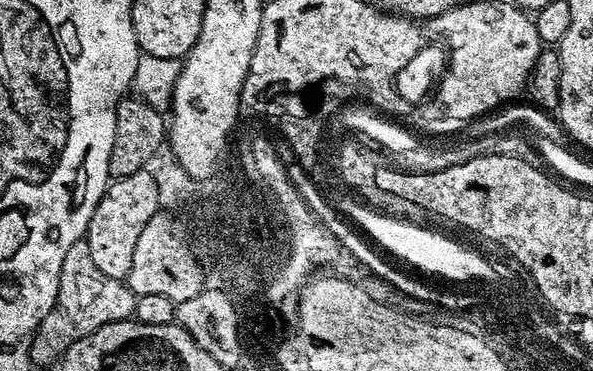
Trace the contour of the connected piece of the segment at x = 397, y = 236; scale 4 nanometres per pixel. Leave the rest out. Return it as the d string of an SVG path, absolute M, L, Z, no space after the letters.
M348 193L346 195L348 196L345 199L337 201L337 209L346 215L350 219L348 221L354 224L367 238L370 238L372 241L374 239L396 258L412 265L413 270L419 272L422 269L428 269L428 271L442 273L446 277L460 277L460 279L466 279L466 277L488 277L488 281L494 283L494 279L490 279L490 277L494 277L492 269L484 261L480 261L476 255L462 251L460 247L456 247L454 243L448 243L446 239L442 239L438 235L432 235L432 233L426 233L426 231L420 231L420 229L414 229L414 227L408 227L408 225L400 225L400 223L395 223L395 221L372 217L370 215L371 206L358 203L353 198L355 197L353 194Z

